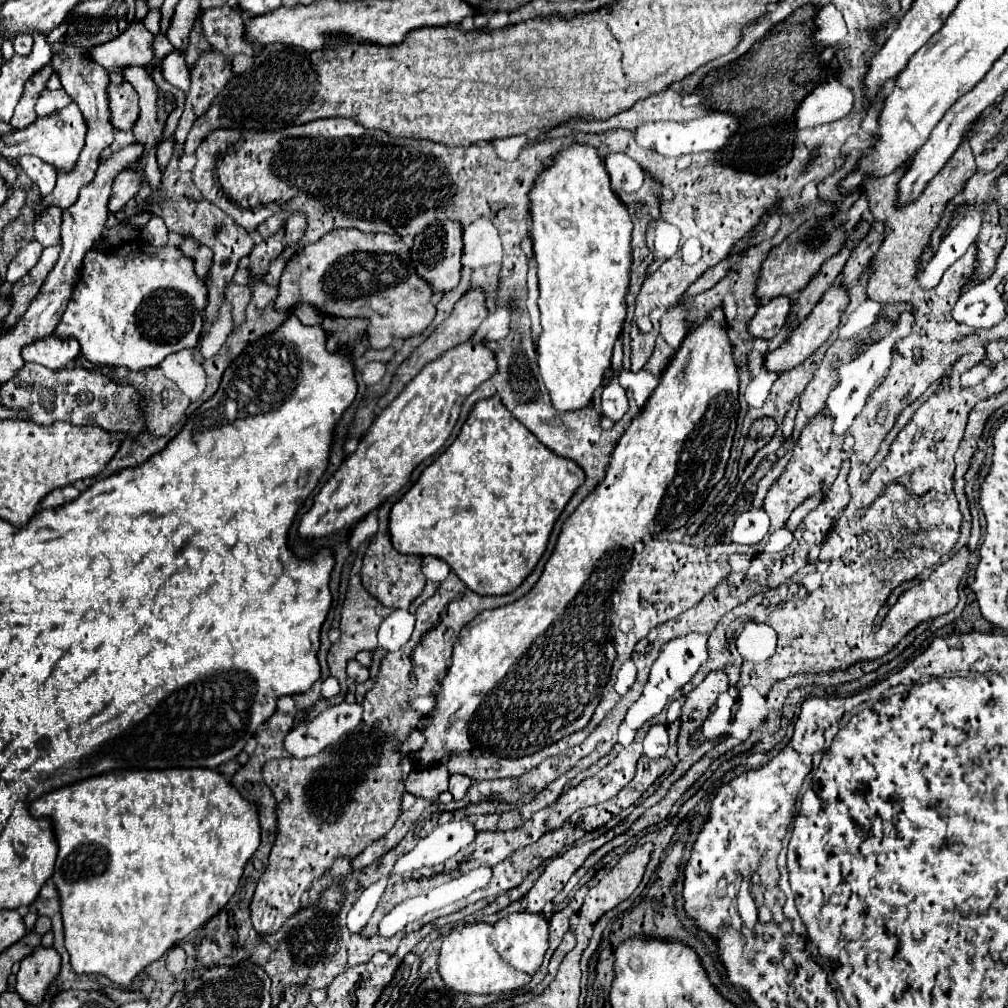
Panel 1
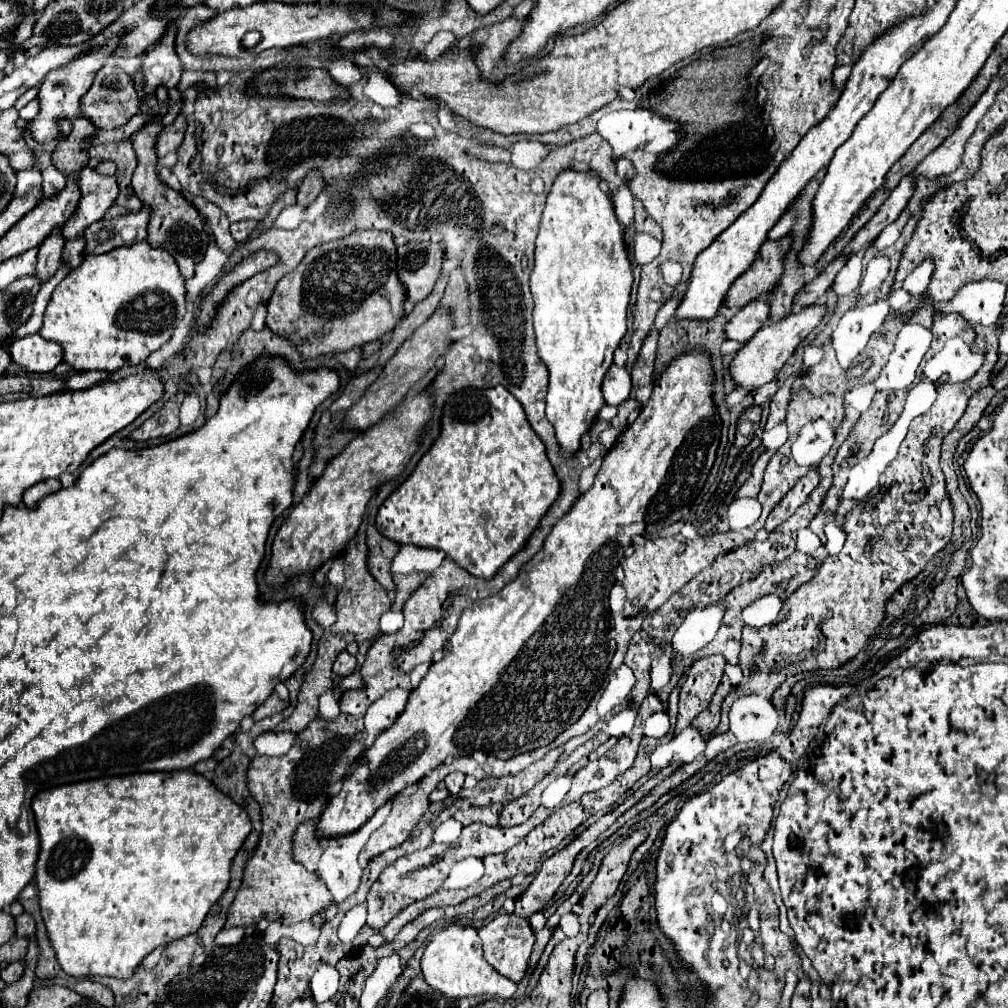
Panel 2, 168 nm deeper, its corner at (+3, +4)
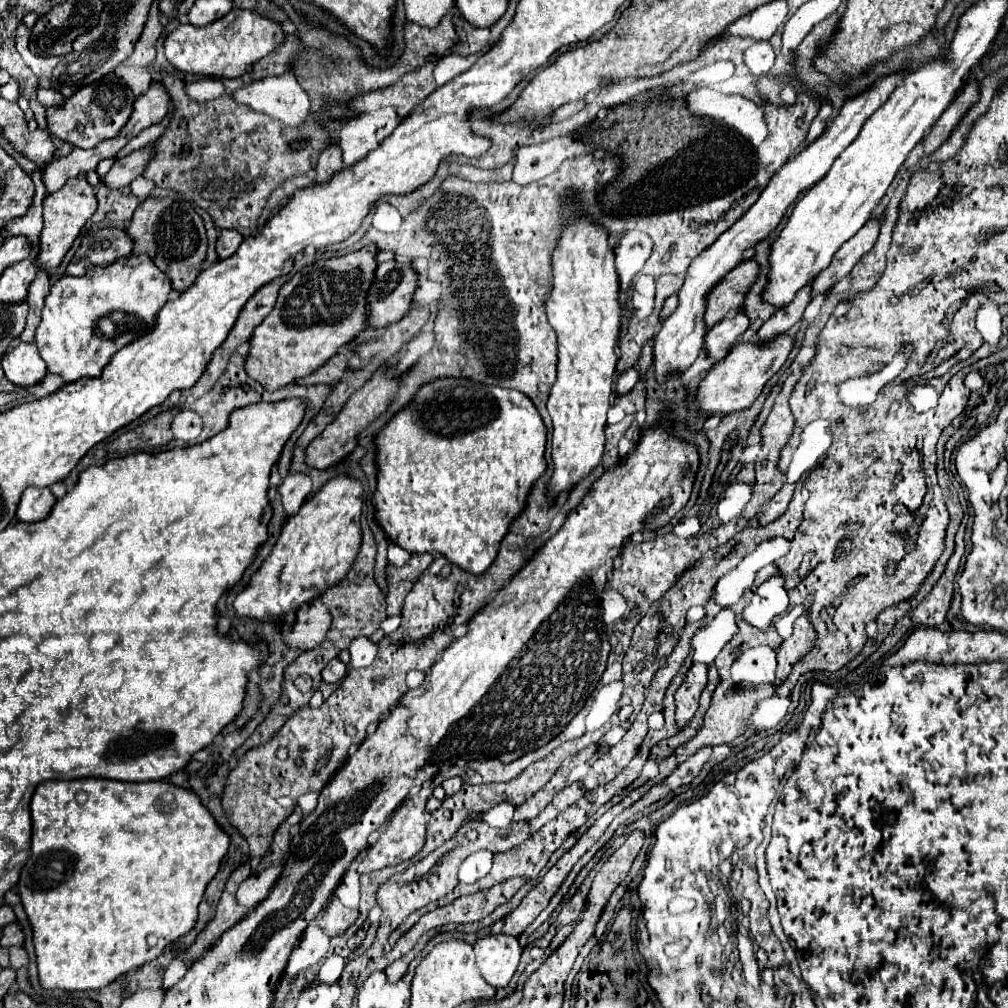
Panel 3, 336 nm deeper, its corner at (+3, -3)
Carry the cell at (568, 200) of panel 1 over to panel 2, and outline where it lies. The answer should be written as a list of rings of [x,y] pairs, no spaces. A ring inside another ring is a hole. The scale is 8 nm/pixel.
[[[563,170],[555,178],[543,218],[539,224],[535,266],[531,272],[531,294],[535,302],[533,326],[537,352],[549,372],[547,392],[547,418],[551,420],[563,456],[571,456],[581,446],[583,434],[595,422],[597,412],[605,404],[601,394],[601,382],[609,366],[613,364],[613,352],[627,332],[627,304],[633,284],[633,266],[629,258],[629,246],[623,228],[615,216],[613,202],[607,192],[601,190],[599,176],[579,170]]]

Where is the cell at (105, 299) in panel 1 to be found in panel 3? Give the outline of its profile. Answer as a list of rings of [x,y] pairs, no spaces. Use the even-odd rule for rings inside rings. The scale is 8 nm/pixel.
[[[135,255],[117,259],[111,267],[91,267],[85,277],[61,277],[45,297],[43,319],[35,335],[35,345],[47,363],[47,371],[61,375],[65,383],[81,377],[99,377],[115,351],[153,327],[157,311],[167,303],[169,291],[171,281],[155,263],[149,257]],[[103,317],[111,319],[115,327],[113,337],[101,331],[99,321]]]

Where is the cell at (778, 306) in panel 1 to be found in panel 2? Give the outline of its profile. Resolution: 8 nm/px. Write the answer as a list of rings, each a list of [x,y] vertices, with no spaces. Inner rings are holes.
[[[759,298],[759,300],[749,302],[745,308],[741,308],[727,322],[727,326],[725,326],[727,338],[745,344],[769,320],[769,312],[771,312],[771,306],[769,306],[767,298]]]

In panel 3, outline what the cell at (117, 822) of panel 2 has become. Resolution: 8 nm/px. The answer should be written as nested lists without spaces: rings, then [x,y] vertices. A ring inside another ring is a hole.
[[[49,779],[47,783],[39,783],[35,795],[31,799],[31,821],[33,821],[33,837],[31,837],[31,855],[23,865],[17,881],[17,891],[21,897],[21,905],[29,919],[33,931],[33,945],[37,955],[37,973],[39,985],[43,989],[63,989],[63,991],[95,991],[119,975],[149,963],[159,955],[169,943],[177,937],[189,933],[197,921],[197,905],[203,897],[207,883],[219,871],[219,863],[229,849],[229,837],[219,829],[207,807],[201,799],[183,787],[171,785],[167,781],[145,781],[145,783],[125,783],[113,779],[71,779],[71,781],[57,781]]]

